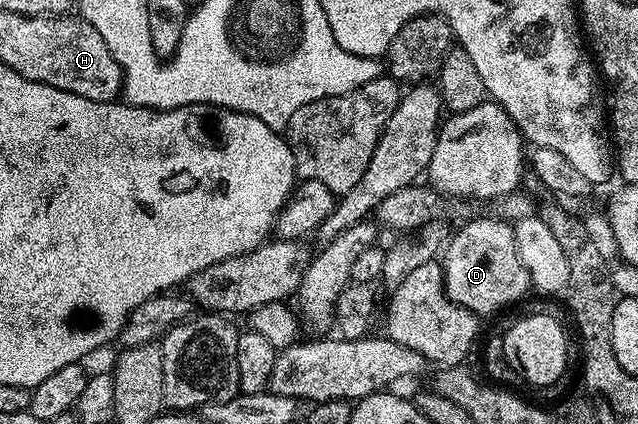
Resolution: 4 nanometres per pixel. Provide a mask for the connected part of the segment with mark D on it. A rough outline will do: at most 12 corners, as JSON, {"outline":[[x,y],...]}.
{"outline":[[474,218],[441,259],[446,294],[485,316],[531,289],[511,223]]}

